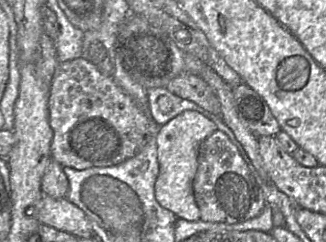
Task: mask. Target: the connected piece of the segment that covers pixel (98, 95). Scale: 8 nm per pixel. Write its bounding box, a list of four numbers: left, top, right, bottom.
[48,57,160,170]

